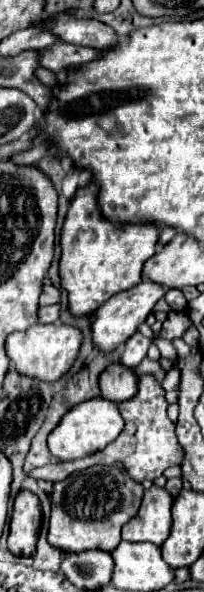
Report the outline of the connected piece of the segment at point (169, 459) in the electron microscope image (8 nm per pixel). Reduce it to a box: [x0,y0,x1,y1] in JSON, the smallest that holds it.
[28,374,184,482]

